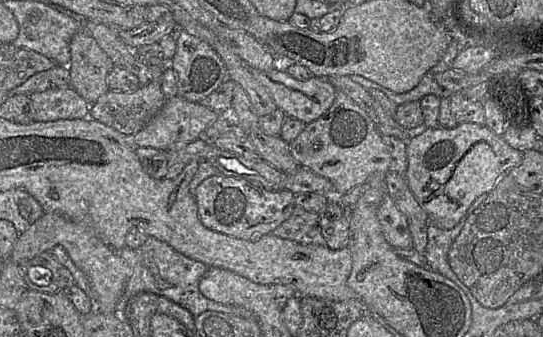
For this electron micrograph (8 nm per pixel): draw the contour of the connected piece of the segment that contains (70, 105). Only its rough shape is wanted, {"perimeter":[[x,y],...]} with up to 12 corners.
{"perimeter":[[72,87],[29,96],[33,122],[81,119],[91,104]]}

